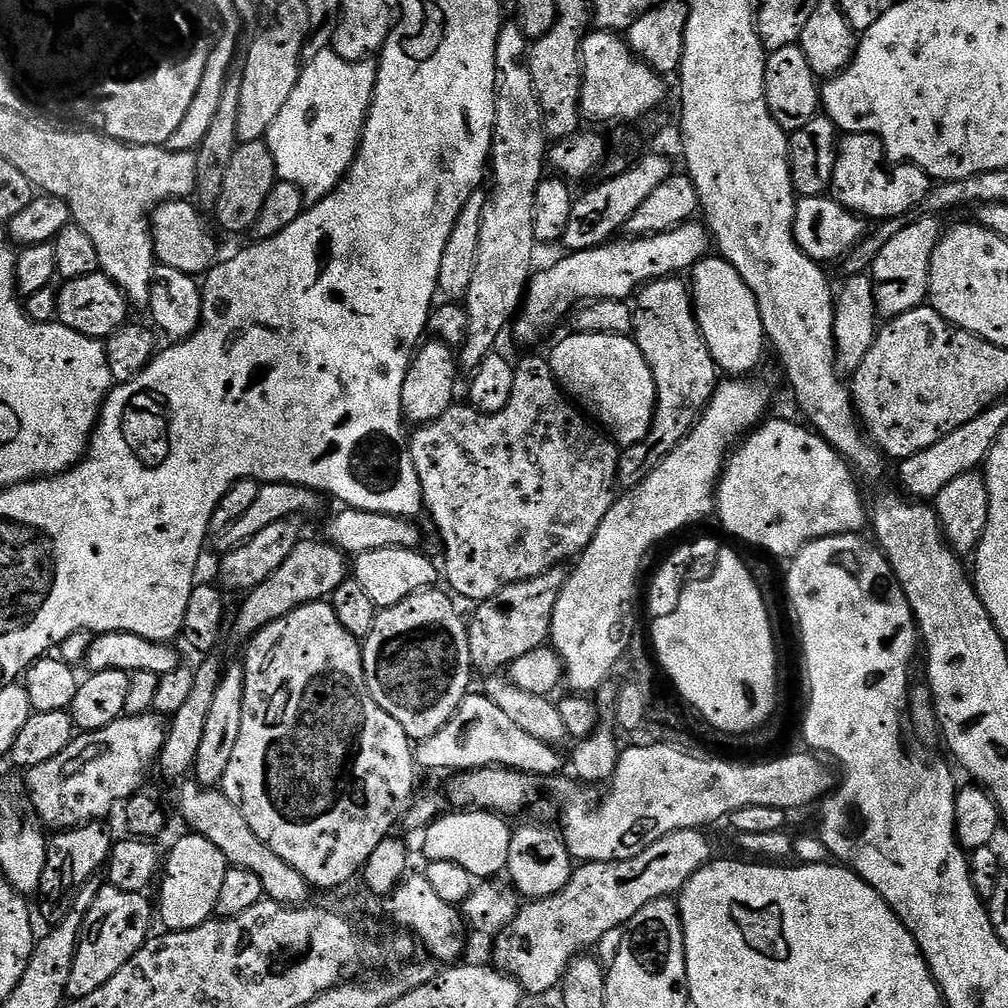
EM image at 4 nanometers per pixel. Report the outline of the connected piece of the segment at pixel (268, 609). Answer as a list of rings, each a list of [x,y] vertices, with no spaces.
[[[320,538],[301,539],[294,554],[290,554],[290,558],[286,558],[286,562],[282,562],[282,566],[278,566],[278,570],[274,570],[274,574],[270,574],[270,578],[262,582],[262,586],[251,589],[245,595],[248,597],[241,602],[236,621],[233,624],[231,621],[230,632],[236,636],[251,638],[267,624],[285,616],[287,612],[301,608],[304,604],[315,604],[331,597],[332,592],[338,590],[338,586],[342,586],[342,582],[349,579],[349,576],[350,560],[345,553],[339,552],[333,544]]]

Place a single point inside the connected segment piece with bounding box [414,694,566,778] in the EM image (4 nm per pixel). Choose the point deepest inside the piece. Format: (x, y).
(479, 734)

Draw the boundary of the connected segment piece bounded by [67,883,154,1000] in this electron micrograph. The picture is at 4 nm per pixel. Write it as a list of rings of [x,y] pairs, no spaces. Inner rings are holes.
[[[105,883],[98,890],[98,898],[94,906],[90,906],[88,915],[84,917],[84,929],[80,932],[80,945],[74,958],[74,970],[70,970],[70,982],[67,995],[73,1000],[86,998],[86,994],[94,994],[98,986],[106,986],[134,954],[143,948],[150,938],[154,924],[154,904],[143,892],[118,890],[114,885]]]

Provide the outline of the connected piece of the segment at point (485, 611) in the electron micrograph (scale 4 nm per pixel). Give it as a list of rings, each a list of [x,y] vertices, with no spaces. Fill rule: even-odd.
[[[557,566],[546,574],[538,574],[538,578],[514,582],[498,590],[494,598],[477,603],[476,611],[471,613],[467,626],[472,667],[479,675],[481,672],[481,677],[487,678],[499,673],[522,658],[522,654],[530,654],[530,650],[545,647],[552,635],[554,606],[567,581],[568,572]]]

